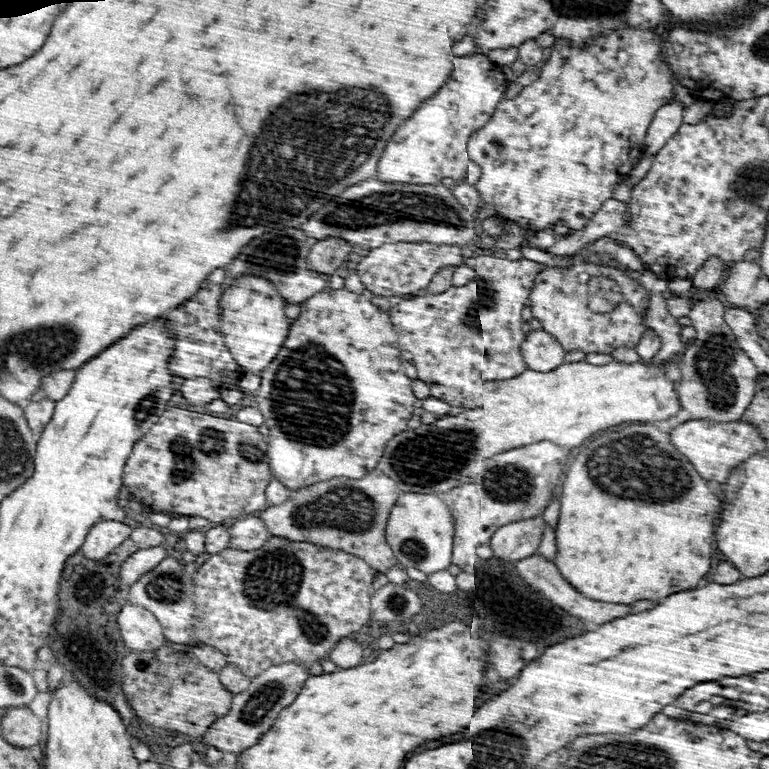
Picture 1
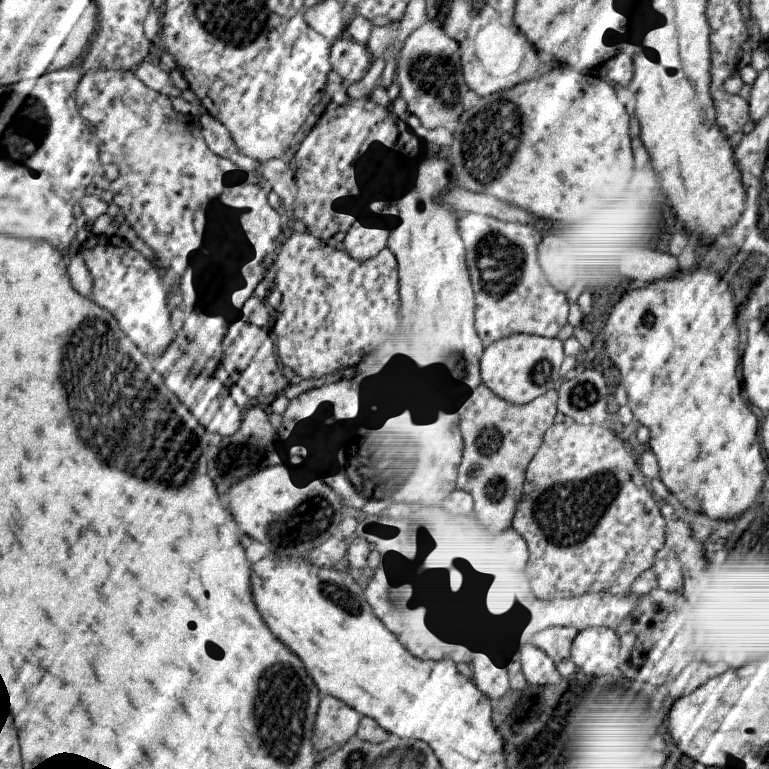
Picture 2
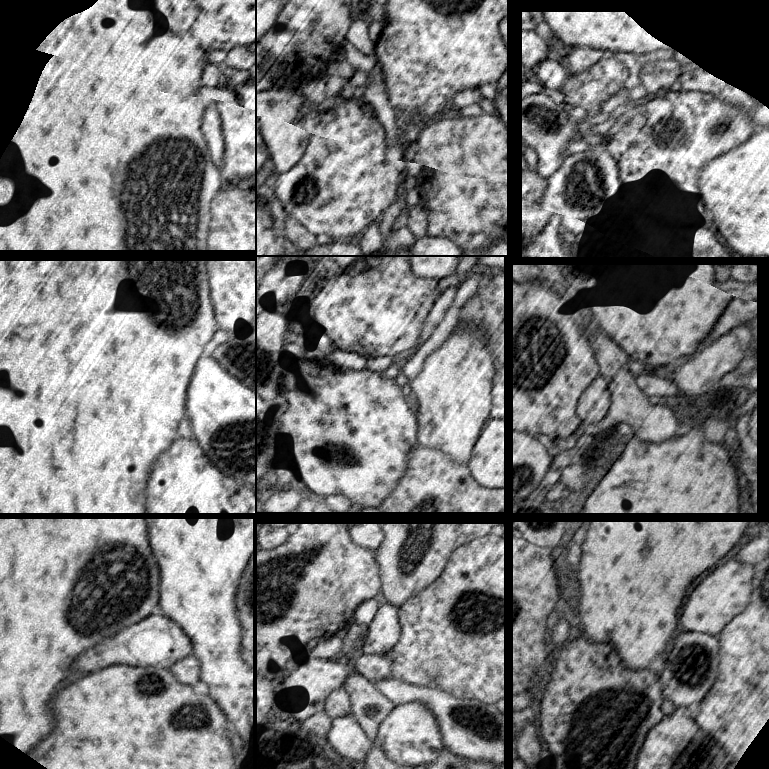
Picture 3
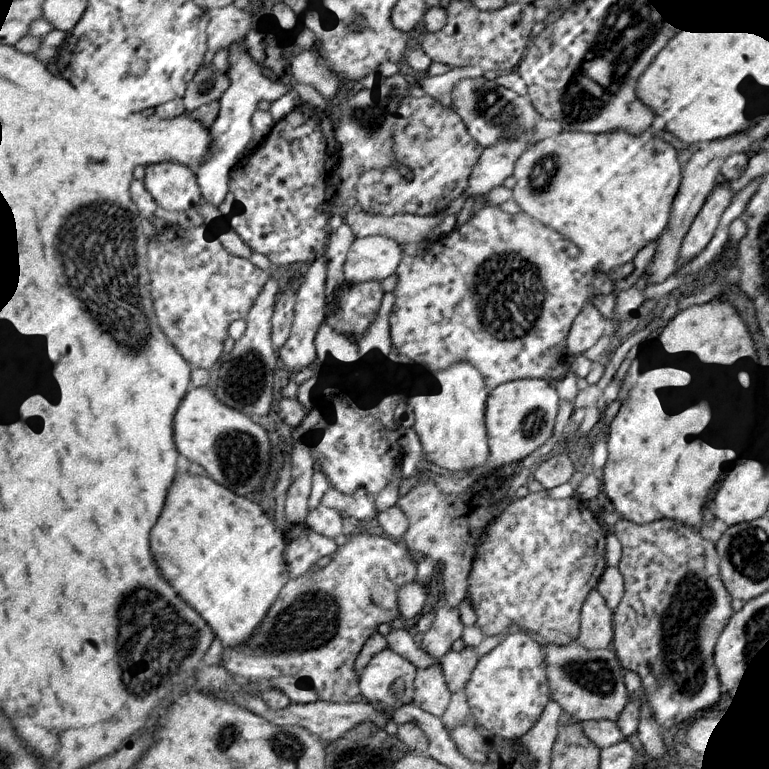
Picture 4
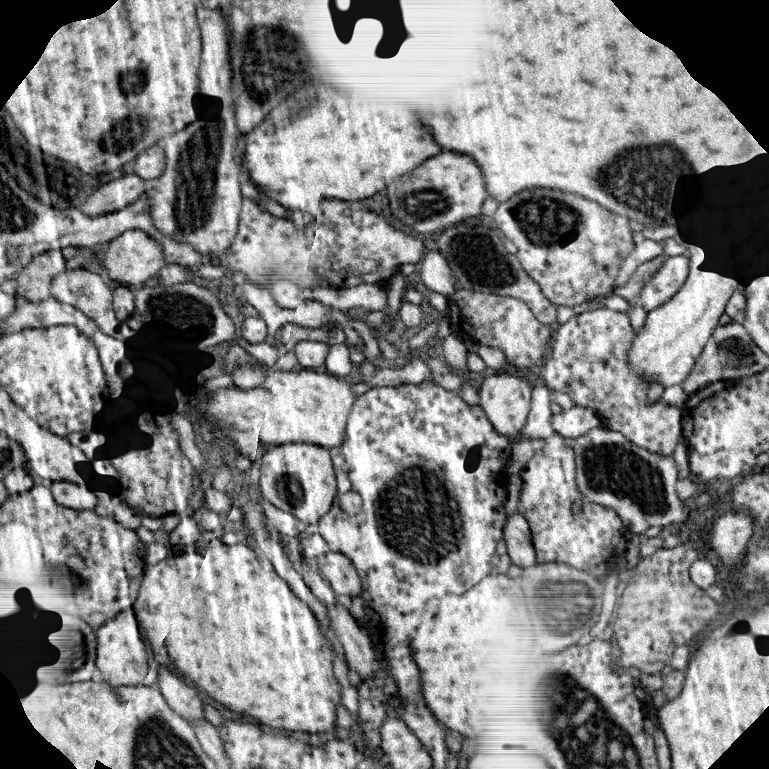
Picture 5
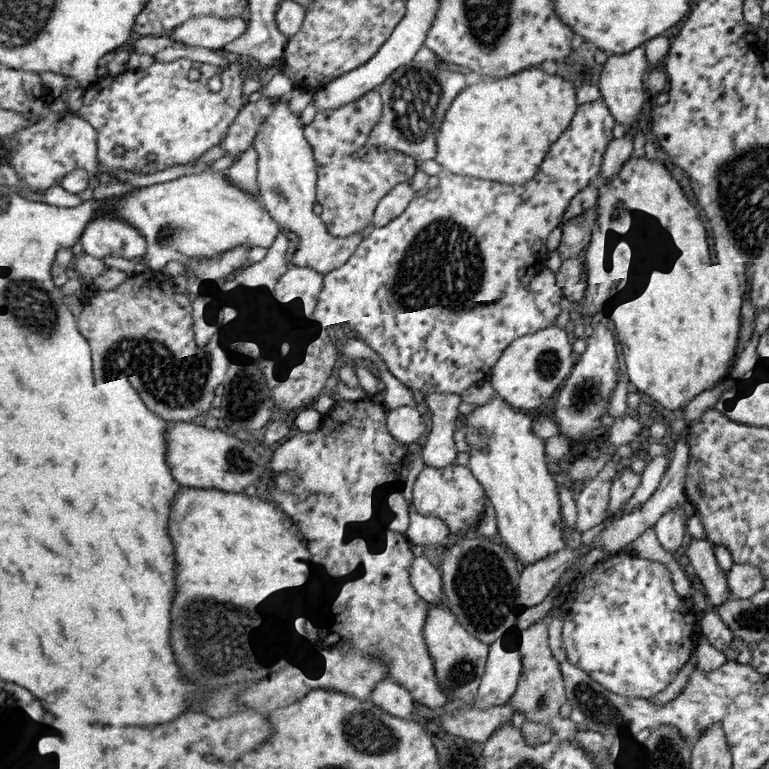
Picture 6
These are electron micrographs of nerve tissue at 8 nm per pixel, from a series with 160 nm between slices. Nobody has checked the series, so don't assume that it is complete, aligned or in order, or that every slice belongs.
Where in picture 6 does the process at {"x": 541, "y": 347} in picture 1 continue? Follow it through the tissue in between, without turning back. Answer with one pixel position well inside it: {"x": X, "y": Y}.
{"x": 299, "y": 291}

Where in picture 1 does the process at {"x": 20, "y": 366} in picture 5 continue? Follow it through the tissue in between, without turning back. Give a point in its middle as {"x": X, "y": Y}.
{"x": 139, "y": 629}

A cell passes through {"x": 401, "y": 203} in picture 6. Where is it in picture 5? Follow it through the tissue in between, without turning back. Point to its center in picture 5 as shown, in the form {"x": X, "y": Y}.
{"x": 516, "y": 535}

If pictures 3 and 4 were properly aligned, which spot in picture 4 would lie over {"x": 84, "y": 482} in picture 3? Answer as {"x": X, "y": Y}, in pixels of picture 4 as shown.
{"x": 116, "y": 561}

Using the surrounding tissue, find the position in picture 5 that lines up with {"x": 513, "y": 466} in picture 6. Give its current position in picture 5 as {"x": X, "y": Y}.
{"x": 241, "y": 416}

